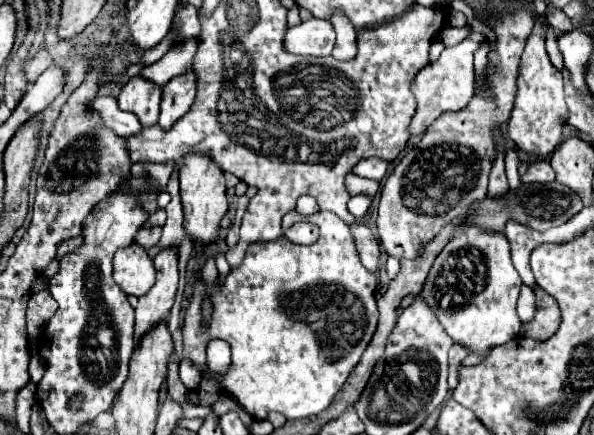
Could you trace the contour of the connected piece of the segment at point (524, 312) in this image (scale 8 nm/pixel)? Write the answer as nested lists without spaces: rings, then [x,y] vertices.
[[[522,284],[520,298],[518,298],[518,316],[520,316],[522,322],[528,322],[530,318],[534,318],[534,312],[536,312],[534,292],[532,292],[532,288],[528,288],[526,284]]]

